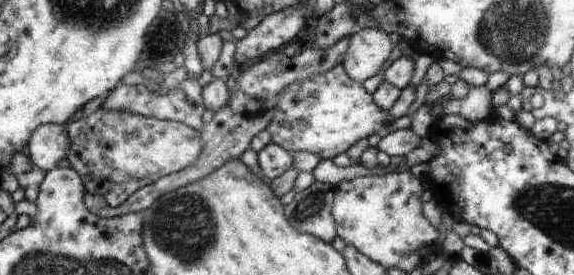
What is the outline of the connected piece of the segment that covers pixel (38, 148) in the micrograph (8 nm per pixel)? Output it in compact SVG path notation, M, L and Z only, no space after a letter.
M42 124L30 140L30 147L27 149L28 156L37 168L45 172L67 154L70 155L71 146L69 138L65 134L63 126L57 124Z

